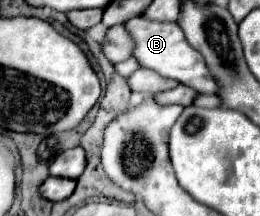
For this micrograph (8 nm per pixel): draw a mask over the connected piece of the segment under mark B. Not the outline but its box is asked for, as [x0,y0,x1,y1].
[126,16,220,94]

